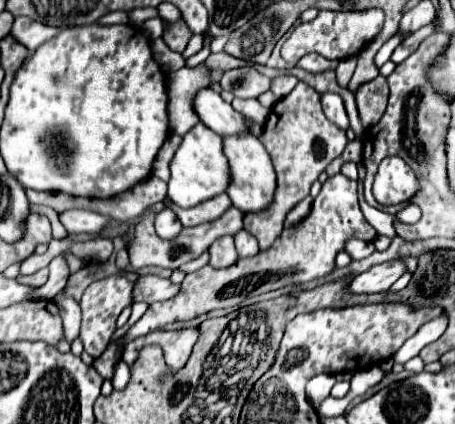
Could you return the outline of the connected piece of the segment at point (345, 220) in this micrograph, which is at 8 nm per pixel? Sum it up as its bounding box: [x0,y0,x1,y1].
[93,175,377,379]

